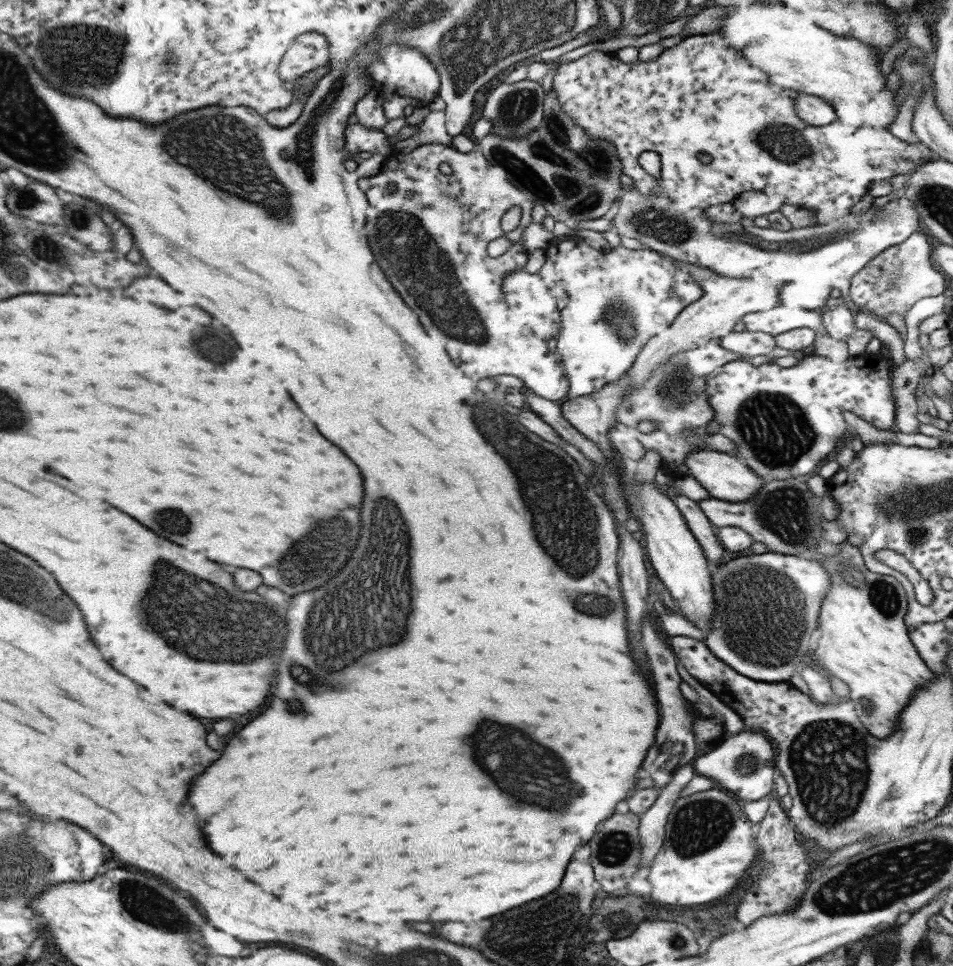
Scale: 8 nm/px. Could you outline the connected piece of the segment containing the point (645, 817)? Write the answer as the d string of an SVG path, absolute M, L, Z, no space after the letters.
M690 763L678 769L673 779L661 789L654 804L640 815L638 832L642 856L639 866L649 866L662 848L668 815L676 799L682 797L680 791L696 775L696 770Z

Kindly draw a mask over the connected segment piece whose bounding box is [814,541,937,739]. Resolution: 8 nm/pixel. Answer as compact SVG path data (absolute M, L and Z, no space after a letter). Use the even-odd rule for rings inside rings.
M847 541L839 544L839 551L835 555L818 556L817 560L829 574L831 587L823 598L819 612L816 634L822 638L818 640L814 657L819 666L848 685L849 700L857 705L856 713L868 732L876 738L889 737L900 724L902 710L910 706L913 696L926 688L926 684L934 682L937 675L930 672L922 657L918 656L918 649L910 641L909 629L905 626L907 592L896 577L872 572L865 565L859 549Z

